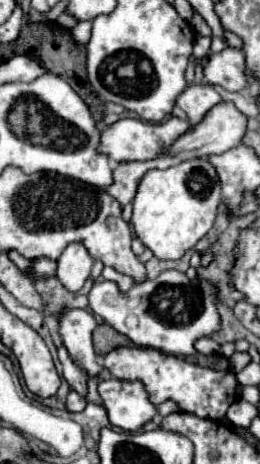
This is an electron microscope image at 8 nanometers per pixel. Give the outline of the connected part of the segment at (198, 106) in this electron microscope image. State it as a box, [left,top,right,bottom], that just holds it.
[177,85,221,125]

